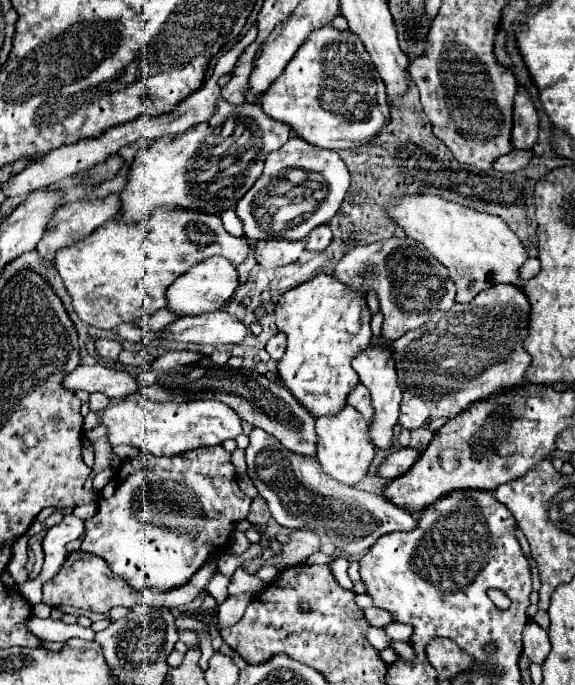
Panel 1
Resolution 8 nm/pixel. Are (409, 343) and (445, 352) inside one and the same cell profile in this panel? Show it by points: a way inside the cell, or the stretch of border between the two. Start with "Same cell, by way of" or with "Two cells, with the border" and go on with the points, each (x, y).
Same cell, by way of (427, 347)

